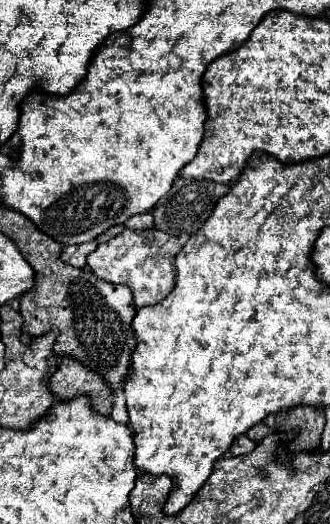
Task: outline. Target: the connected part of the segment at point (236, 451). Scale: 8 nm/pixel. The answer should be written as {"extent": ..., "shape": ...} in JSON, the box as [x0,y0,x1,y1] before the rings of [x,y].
{"extent":[229,434,255,456],"shape":[[[241,434],[241,436],[237,436],[235,442],[231,444],[229,454],[231,454],[231,456],[241,456],[241,454],[249,454],[253,448],[255,448],[255,442],[249,440],[245,434]]]}

